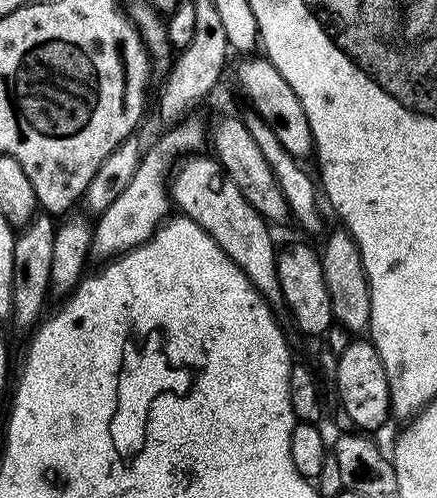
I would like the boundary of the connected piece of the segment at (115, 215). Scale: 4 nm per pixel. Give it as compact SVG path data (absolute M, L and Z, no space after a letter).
M178 123L170 127L169 133L165 136L165 141L158 148L150 147L141 160L141 164L135 171L130 185L109 206L104 213L98 215L93 228L93 242L91 245L94 253L98 252L105 258L117 258L122 254L131 252L135 248L140 248L153 237L154 232L161 227L166 219L165 211L171 208L171 200L167 195L167 173L170 171L169 159L173 152L185 152L197 150L201 144L201 139L206 139L207 132L197 124Z

